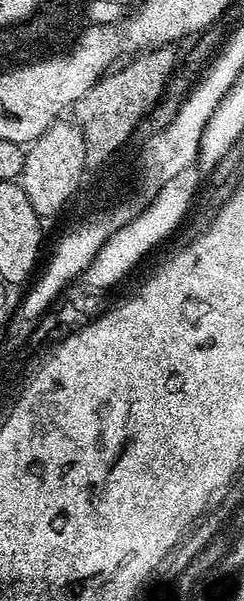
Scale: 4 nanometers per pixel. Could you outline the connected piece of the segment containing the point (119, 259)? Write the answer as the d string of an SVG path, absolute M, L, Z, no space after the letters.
M168 185L160 201L156 201L154 207L138 223L128 222L107 239L88 268L81 274L81 283L90 289L106 289L122 280L146 253L160 244L181 223L189 207L193 206L194 200L190 196L190 189L174 189L174 185Z

